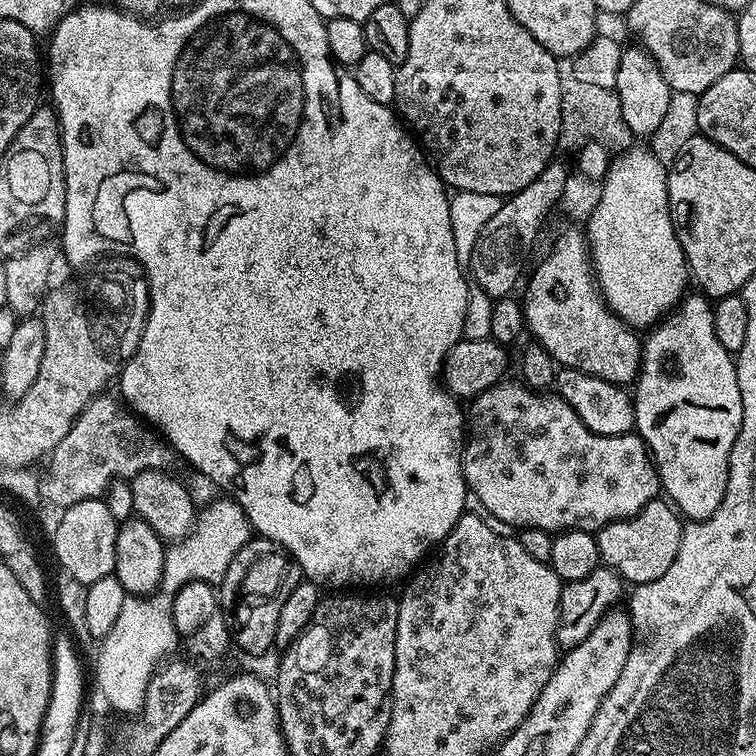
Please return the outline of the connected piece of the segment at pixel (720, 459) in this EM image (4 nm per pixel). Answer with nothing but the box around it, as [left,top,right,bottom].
[634,294,742,522]

